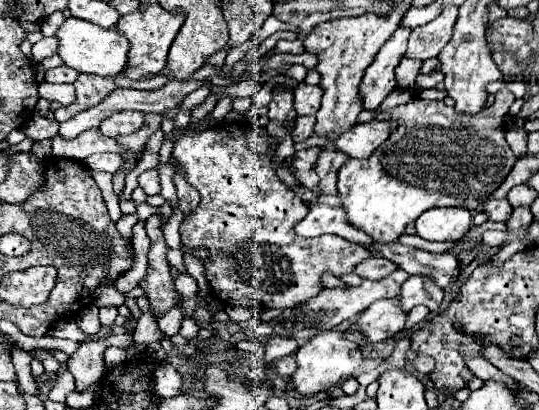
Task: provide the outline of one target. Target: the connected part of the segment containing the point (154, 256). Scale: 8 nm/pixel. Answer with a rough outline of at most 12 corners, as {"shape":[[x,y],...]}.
{"shape":[[171,202],[149,216],[151,240],[147,276],[141,284],[153,312],[173,308],[179,292],[173,286],[169,246],[163,222],[173,216]]}

